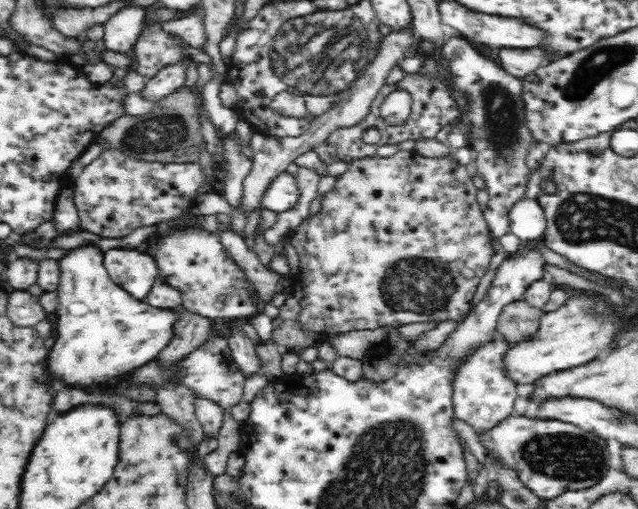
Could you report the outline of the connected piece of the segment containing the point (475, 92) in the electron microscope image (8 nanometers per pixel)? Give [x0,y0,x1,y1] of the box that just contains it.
[442,34,536,255]

